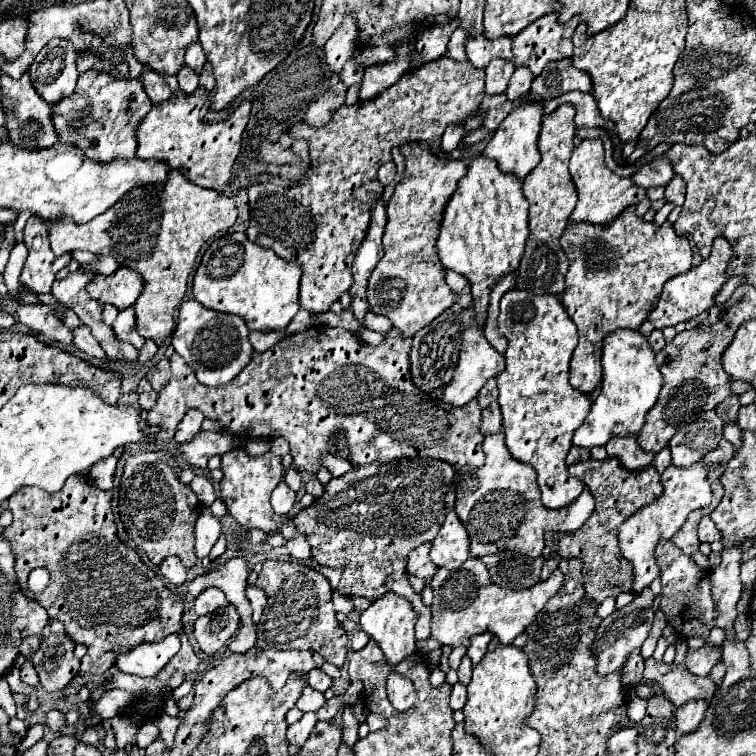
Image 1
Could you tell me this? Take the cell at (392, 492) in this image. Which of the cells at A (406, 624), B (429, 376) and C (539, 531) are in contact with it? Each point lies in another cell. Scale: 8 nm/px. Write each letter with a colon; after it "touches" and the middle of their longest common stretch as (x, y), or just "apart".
A: touches (410, 602)
B: apart
C: touches (455, 489)

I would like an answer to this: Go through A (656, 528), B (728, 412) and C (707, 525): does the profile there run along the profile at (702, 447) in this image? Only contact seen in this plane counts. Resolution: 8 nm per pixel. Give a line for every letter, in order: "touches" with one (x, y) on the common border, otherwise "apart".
A: touches (685, 467)
B: touches (719, 416)
C: apart

